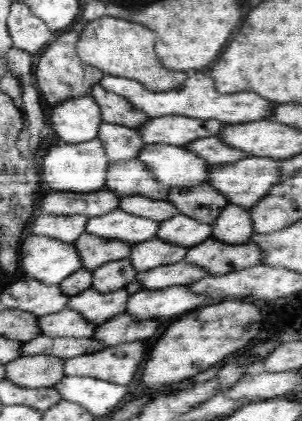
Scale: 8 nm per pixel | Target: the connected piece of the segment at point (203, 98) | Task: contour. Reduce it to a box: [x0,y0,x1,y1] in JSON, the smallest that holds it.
[100,72,277,125]

